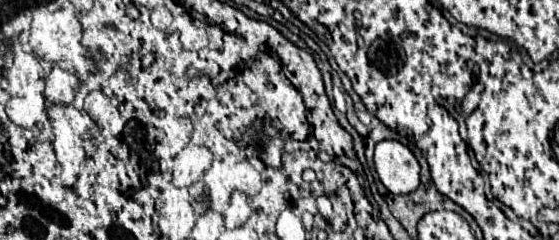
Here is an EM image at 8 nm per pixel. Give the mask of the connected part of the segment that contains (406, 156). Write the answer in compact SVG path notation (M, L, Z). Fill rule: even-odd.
M399 141L377 143L375 169L381 183L394 195L409 194L421 183L420 165L415 155Z

